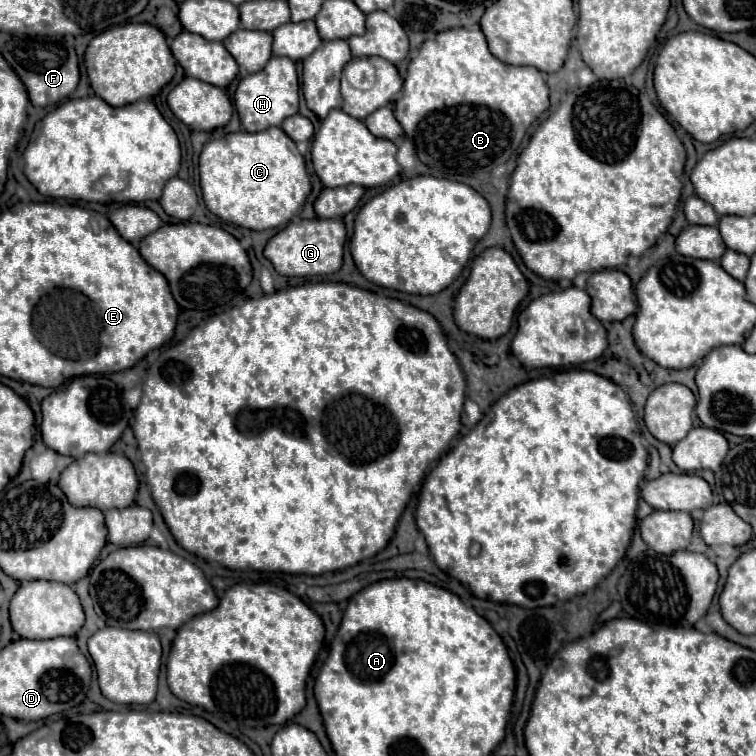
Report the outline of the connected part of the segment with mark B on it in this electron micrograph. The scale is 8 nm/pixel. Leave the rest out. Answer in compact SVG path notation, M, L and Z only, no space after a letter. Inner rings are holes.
M452 28L452 30L444 30L440 34L436 34L432 40L424 42L424 46L420 46L418 50L418 56L408 64L408 76L404 80L404 86L402 86L402 98L396 100L396 120L400 122L400 126L404 128L404 134L406 138L410 138L416 146L416 154L418 158L434 168L434 170L440 170L440 172L446 172L446 174L454 174L454 176L478 176L478 174L488 174L492 172L496 166L504 164L512 154L514 150L520 146L528 126L548 108L548 86L540 74L540 70L536 70L534 66L510 66L510 64L504 64L502 60L498 60L490 50L488 50L488 44L486 44L486 38L482 34L482 30L466 30L466 28Z

